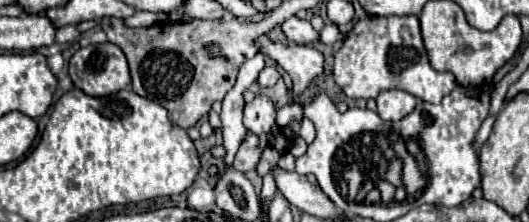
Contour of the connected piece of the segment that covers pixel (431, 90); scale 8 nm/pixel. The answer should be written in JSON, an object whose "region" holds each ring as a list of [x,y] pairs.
{"region":[[[367,16],[359,20],[335,54],[333,76],[347,98],[365,100],[375,98],[381,90],[399,88],[415,98],[439,104],[441,98],[457,86],[451,72],[437,72],[431,68],[417,16]]]}

